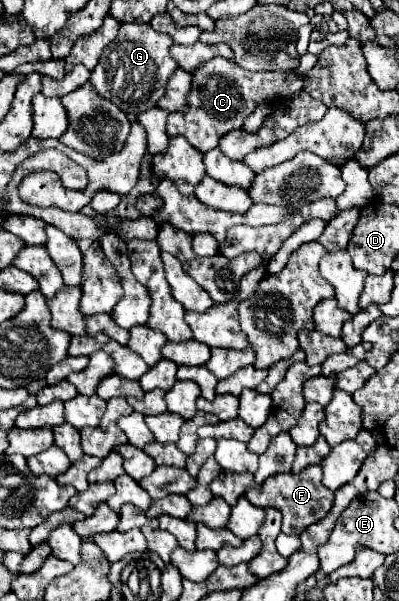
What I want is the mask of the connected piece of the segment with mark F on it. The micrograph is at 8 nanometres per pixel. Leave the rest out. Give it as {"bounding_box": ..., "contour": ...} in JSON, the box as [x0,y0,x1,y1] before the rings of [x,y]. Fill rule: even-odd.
{"bounding_box":[244,466,334,535],"contour":[[[308,466],[300,474],[292,474],[292,472],[274,474],[270,478],[266,478],[266,482],[260,488],[248,488],[244,496],[254,506],[278,504],[274,508],[278,508],[282,514],[281,531],[288,535],[300,535],[304,528],[318,522],[320,518],[324,518],[330,512],[332,502],[334,502],[334,492],[322,484],[322,468],[320,466]]]}

